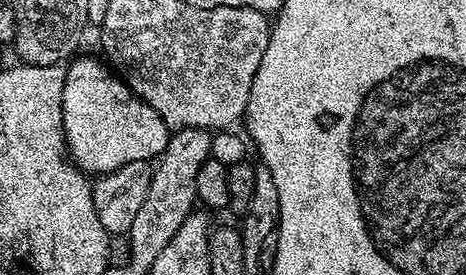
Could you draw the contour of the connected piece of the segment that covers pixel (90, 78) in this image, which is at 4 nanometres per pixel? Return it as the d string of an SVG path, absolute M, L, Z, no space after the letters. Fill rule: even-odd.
M82 56L66 65L62 96L62 130L70 160L87 175L105 175L137 161L161 157L171 135L164 119L141 101L109 64Z

